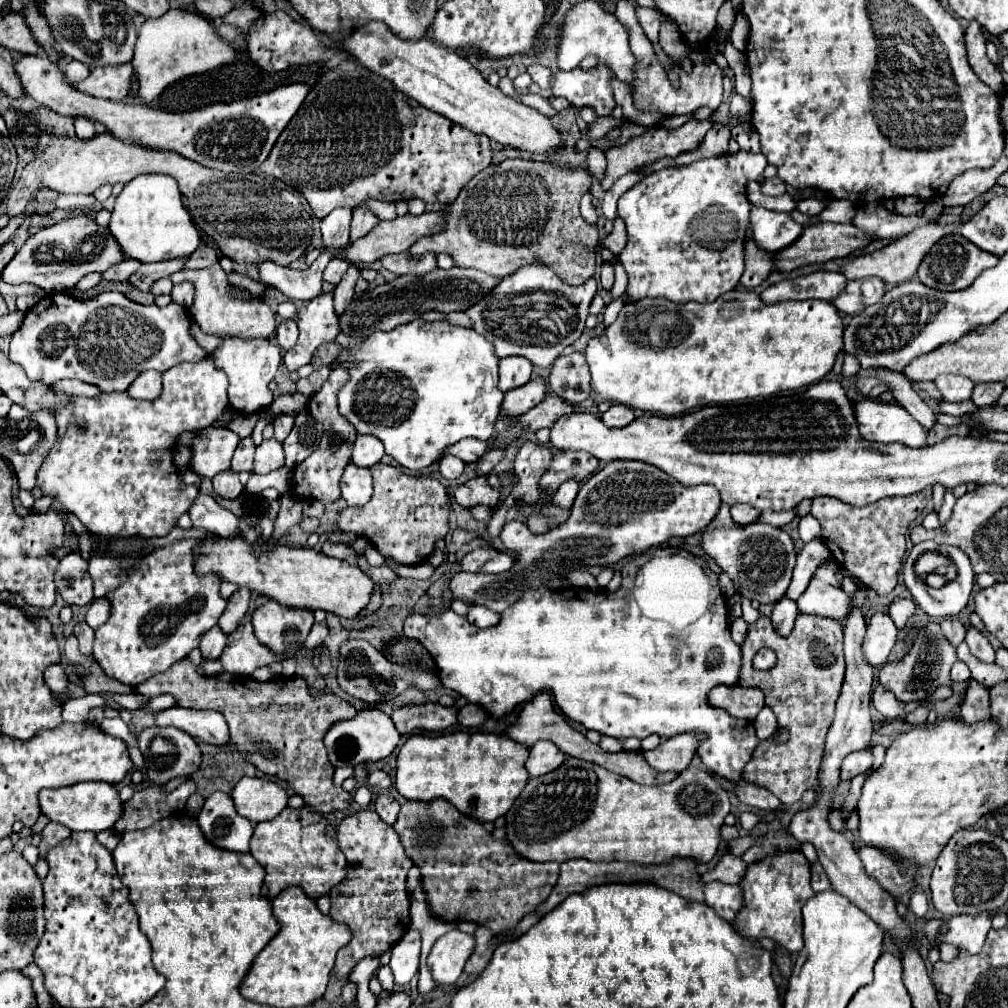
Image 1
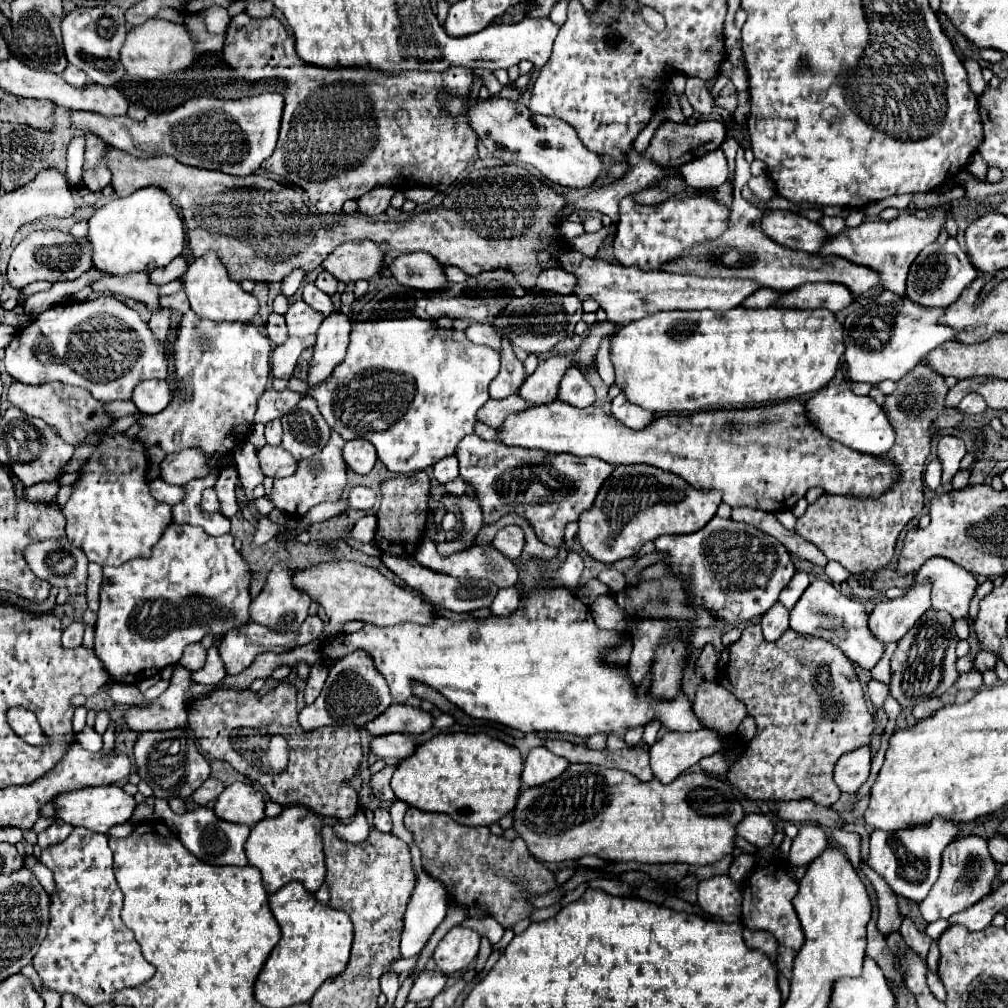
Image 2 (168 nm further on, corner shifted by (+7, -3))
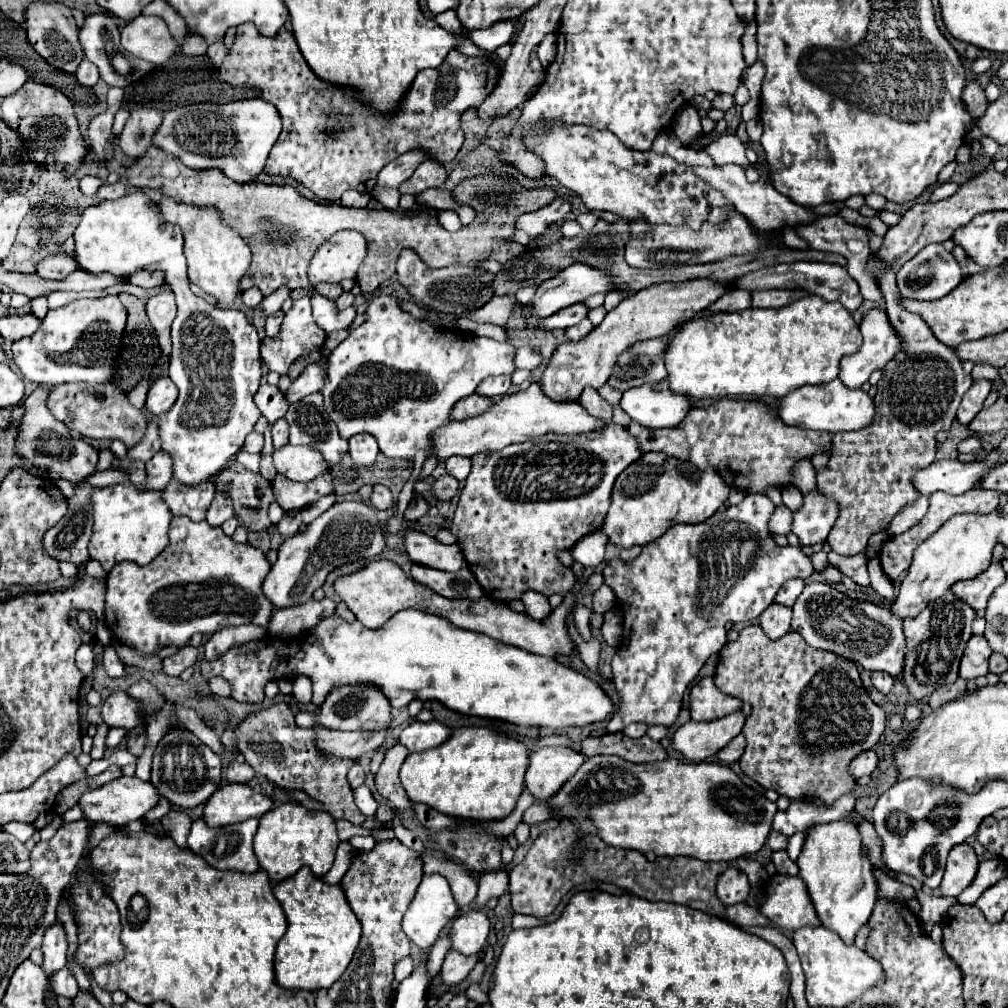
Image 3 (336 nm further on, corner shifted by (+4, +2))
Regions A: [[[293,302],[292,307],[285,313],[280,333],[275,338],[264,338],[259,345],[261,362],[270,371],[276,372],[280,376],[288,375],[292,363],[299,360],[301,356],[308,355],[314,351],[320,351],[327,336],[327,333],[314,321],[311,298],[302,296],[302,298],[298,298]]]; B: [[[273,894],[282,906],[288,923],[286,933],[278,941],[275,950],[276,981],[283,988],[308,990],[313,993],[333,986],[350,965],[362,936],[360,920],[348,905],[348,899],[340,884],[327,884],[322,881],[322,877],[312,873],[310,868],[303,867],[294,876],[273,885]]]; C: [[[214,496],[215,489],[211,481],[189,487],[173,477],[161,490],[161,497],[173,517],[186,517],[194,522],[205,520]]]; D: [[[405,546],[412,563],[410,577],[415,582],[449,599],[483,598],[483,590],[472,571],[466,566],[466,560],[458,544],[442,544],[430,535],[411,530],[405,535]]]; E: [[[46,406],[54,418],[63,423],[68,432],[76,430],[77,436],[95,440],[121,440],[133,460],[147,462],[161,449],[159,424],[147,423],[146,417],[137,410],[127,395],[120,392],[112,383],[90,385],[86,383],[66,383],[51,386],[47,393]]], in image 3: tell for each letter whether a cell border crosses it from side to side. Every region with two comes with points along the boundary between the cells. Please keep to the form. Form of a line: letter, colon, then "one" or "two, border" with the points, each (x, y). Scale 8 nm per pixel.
A: one
B: one
C: one
D: two, border (412, 563), (419, 563), (427, 567), (449, 572), (466, 566)
E: two, border (149, 423), (146, 426), (143, 437), (129, 451)

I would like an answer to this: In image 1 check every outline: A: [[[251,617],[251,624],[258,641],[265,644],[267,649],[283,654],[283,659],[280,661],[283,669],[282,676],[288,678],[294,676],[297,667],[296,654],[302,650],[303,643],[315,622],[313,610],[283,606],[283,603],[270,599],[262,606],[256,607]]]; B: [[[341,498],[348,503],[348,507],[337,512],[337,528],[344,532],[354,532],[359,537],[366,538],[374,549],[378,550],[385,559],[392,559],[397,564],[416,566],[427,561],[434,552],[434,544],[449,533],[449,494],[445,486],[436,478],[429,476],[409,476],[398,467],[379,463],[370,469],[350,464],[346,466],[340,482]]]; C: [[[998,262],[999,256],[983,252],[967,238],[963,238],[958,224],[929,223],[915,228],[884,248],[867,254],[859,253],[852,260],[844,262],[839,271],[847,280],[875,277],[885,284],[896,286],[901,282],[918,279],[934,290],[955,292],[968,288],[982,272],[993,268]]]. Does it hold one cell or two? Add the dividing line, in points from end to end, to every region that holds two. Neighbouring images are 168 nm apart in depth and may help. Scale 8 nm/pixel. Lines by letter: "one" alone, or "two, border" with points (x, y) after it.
A: one
B: two, border (369, 469), (372, 479), (372, 492), (368, 501), (361, 505), (348, 506)
C: two, border (958, 231), (954, 230), (943, 234), (929, 248), (918, 263), (916, 270), (917, 278)

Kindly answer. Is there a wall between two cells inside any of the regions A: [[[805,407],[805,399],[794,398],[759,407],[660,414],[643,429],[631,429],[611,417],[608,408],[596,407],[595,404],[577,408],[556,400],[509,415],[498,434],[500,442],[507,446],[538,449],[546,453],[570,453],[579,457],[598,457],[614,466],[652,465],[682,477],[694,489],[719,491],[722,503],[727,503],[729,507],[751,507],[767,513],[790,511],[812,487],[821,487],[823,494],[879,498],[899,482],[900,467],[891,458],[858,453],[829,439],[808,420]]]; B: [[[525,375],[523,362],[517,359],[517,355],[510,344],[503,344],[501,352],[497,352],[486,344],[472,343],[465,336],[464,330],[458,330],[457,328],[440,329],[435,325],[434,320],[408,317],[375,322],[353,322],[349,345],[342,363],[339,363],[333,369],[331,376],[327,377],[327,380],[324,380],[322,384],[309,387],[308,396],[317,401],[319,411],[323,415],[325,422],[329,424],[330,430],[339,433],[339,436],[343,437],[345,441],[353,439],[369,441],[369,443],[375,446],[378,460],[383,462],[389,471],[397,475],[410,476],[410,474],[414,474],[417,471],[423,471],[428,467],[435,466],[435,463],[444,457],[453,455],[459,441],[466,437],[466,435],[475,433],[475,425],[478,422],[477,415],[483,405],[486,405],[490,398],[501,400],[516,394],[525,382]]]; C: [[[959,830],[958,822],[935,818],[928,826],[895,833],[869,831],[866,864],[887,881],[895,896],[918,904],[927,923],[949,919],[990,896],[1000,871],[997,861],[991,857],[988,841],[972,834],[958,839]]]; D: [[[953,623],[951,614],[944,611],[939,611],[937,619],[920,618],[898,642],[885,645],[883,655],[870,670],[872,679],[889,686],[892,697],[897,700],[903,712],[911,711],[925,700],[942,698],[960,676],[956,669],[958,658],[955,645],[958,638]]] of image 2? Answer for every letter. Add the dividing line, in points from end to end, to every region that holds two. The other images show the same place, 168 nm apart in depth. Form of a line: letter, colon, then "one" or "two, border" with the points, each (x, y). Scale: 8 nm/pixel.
A: one
B: two, border (500, 352), (499, 370), (488, 385), (488, 395), (490, 397)
C: two, border (956, 838), (942, 851), (938, 876), (926, 895), (917, 903)
D: two, border (898, 642), (889, 659), (890, 681), (888, 685)

